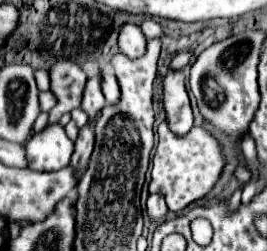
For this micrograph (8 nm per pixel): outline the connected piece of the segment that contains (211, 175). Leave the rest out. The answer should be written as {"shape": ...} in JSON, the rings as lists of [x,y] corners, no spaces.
{"shape":[[[168,120],[158,126],[158,134],[160,142],[156,146],[156,160],[152,162],[154,166],[148,190],[150,194],[162,194],[172,212],[182,212],[186,206],[204,198],[216,186],[216,180],[226,166],[222,144],[206,126],[192,126],[192,130],[184,136],[172,134],[172,130],[168,130]]]}

